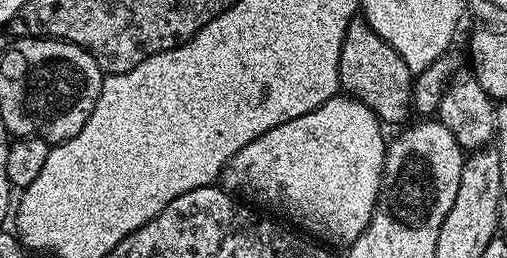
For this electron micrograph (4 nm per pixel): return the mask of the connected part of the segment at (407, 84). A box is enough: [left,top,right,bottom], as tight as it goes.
[338,17,415,124]

